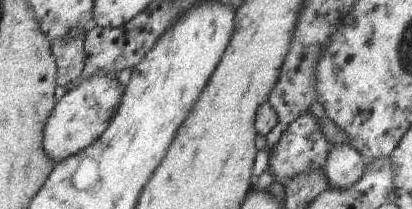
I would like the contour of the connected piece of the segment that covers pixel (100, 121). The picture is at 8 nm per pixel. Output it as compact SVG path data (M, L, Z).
M100 74L82 81L74 89L68 91L60 101L57 101L46 122L42 140L42 147L47 155L54 160L54 165L90 147L106 131L122 99L123 89L124 87L118 84L117 79Z

